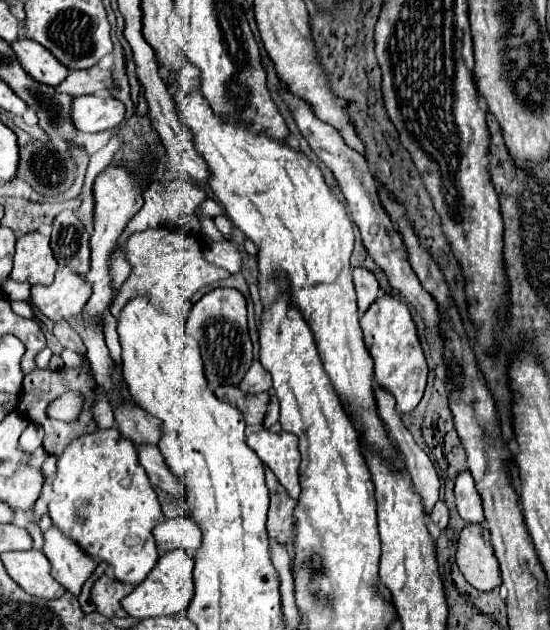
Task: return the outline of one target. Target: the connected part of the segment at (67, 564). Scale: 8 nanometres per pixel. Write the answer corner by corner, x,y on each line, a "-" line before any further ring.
51,527
47,533
43,533
45,545
43,553
51,563
51,575
55,581
59,581
69,593
75,597
81,593
83,583
89,579
89,575
95,571
97,563
87,557
77,543
61,535
59,529

